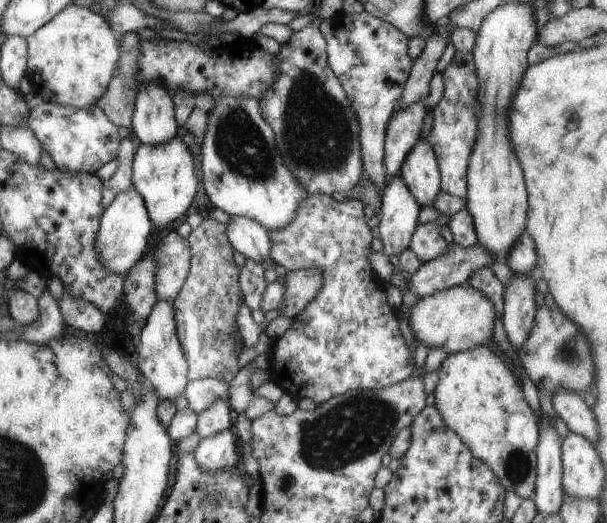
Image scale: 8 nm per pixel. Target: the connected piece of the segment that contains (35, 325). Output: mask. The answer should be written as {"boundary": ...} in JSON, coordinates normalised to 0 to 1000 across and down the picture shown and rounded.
{"boundary":[[[76,549],[76,554],[63,566],[66,589],[63,612],[40,623],[28,620],[26,629],[33,635],[33,646],[56,658],[82,658],[89,642],[105,642],[110,618],[99,597],[96,579]]]}

